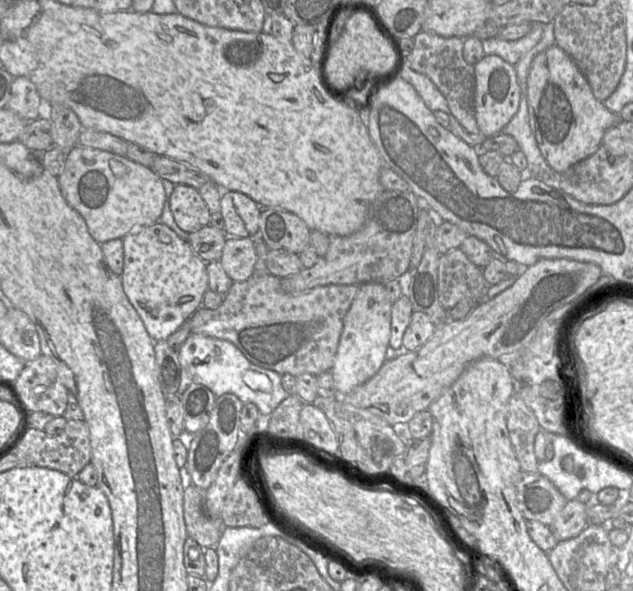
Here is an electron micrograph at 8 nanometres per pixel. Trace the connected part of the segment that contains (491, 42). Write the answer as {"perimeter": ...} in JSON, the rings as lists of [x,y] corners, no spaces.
{"perimeter":[[[540,22],[532,23],[531,31],[518,40],[505,41],[499,38],[482,40],[484,55],[499,56],[505,62],[514,66],[541,40],[543,25],[544,23]]]}

